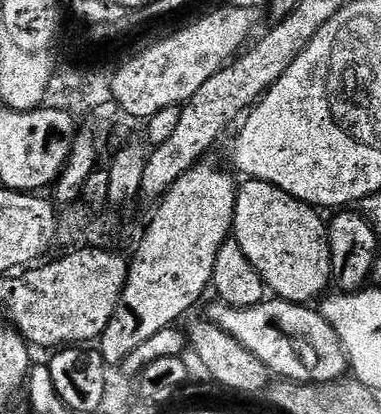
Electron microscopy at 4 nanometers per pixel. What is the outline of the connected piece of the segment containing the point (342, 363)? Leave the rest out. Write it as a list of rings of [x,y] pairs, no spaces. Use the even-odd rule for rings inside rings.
[[[265,298],[260,304],[244,308],[214,303],[208,306],[205,320],[235,338],[250,354],[255,354],[276,377],[296,384],[332,384],[334,380],[344,379],[348,375],[349,365],[341,338],[337,338],[337,330],[325,322],[322,311],[315,309],[314,312],[314,307],[278,298]]]

